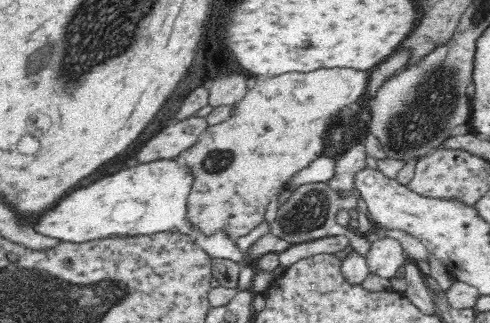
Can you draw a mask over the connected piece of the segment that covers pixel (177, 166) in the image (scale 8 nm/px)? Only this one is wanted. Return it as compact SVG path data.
M176 158L156 159L121 169L115 175L103 177L97 183L77 189L65 197L57 207L49 209L32 226L35 231L59 238L63 242L81 243L89 239L103 239L109 235L151 235L171 231L192 237L199 247L213 259L231 259L245 263L245 253L237 247L236 239L225 228L206 234L188 216L188 197L193 187L191 169Z

